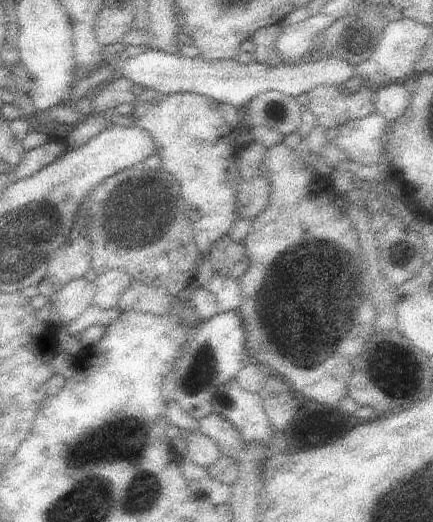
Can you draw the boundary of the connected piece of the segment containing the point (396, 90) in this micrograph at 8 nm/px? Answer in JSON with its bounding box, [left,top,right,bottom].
[374,82,412,124]

